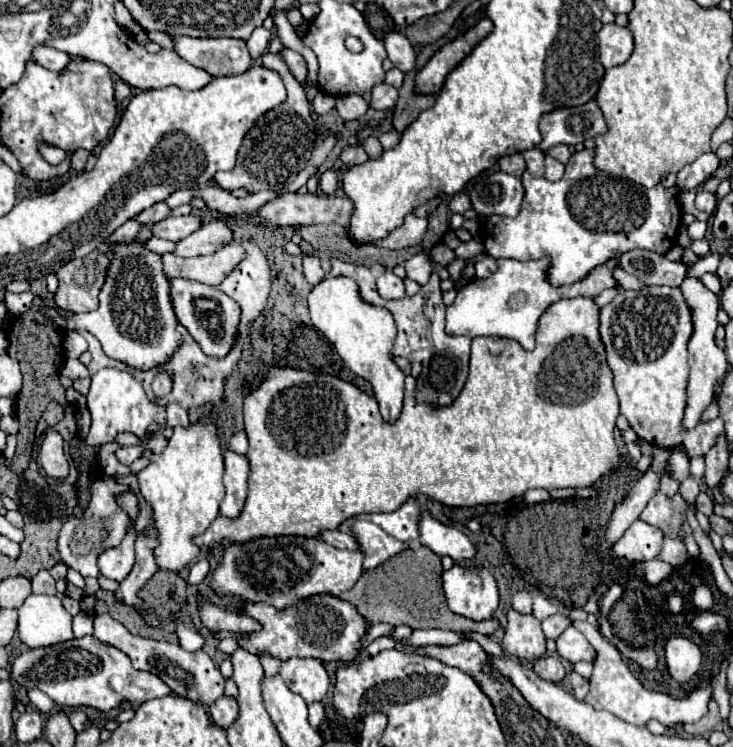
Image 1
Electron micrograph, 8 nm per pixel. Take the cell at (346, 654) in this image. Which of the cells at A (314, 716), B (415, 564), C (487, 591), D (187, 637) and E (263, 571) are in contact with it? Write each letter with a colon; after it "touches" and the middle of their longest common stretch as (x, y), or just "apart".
A: apart
B: touches (357, 609)
C: apart
D: apart
E: touches (294, 603)

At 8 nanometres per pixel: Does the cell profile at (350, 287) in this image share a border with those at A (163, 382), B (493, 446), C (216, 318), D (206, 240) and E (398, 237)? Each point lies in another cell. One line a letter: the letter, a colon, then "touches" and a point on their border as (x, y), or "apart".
A: apart
B: touches (401, 406)
C: apart
D: apart
E: apart

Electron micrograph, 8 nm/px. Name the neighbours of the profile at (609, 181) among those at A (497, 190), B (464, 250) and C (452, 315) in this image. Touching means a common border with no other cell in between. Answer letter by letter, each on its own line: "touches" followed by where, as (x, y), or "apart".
A: touches (519, 210)
B: touches (483, 244)
C: touches (550, 265)

